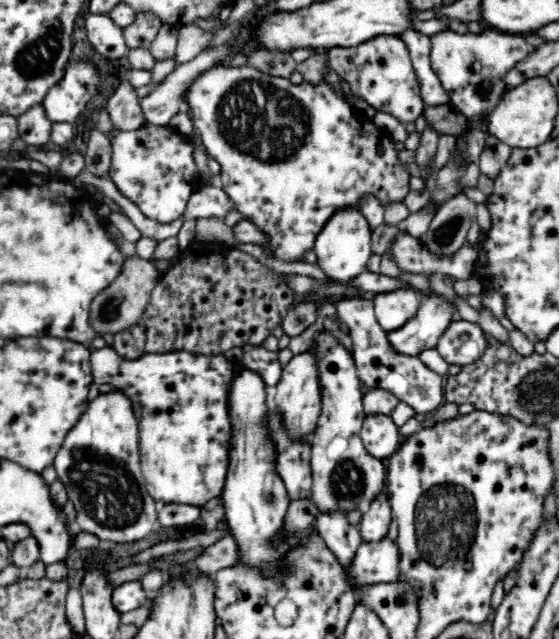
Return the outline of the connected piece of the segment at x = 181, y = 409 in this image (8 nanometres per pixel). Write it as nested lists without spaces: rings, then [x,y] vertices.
[[[109,346],[92,350],[90,364],[97,386],[109,384],[112,390],[123,393],[131,400],[138,421],[141,470],[151,497],[158,503],[161,501],[160,504],[185,503],[199,509],[209,500],[221,498],[233,451],[230,387],[242,365],[227,359],[224,354],[203,355],[185,350],[143,353],[141,357],[129,361]]]

